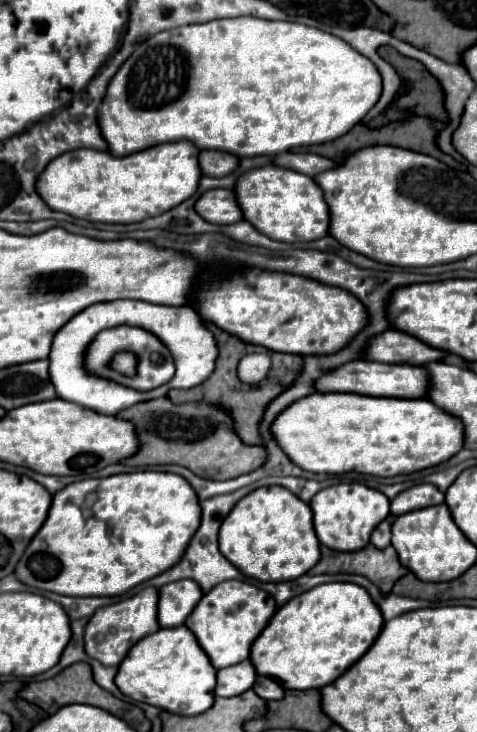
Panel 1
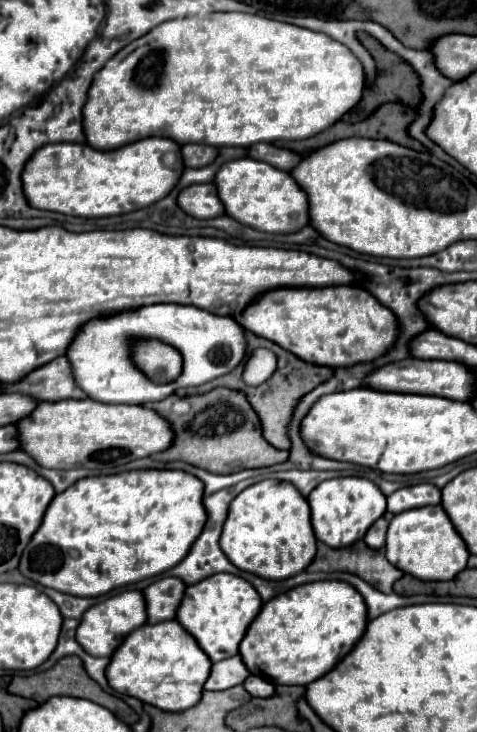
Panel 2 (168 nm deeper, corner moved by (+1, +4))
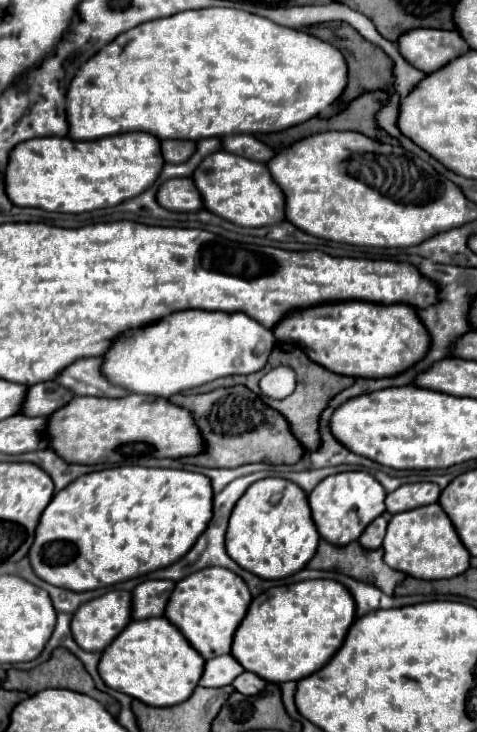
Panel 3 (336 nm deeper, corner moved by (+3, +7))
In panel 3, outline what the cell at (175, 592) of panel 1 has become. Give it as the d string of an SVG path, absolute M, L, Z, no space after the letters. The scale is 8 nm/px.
M145 580L133 590L133 620L163 616L175 588L173 580Z

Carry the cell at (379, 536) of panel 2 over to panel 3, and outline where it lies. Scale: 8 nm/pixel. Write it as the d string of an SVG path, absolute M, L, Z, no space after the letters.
M379 516L377 520L373 520L365 530L363 534L359 536L359 544L367 550L377 550L381 548L383 544L383 538L385 538L385 530L387 530L387 520L383 516Z

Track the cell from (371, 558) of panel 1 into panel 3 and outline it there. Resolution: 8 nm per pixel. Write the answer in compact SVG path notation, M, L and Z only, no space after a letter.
M319 540L317 554L307 564L315 570L337 570L361 582L371 582L385 594L393 594L395 586L405 578L403 572L393 570L383 560L383 550L367 550L359 542L347 546L333 546Z

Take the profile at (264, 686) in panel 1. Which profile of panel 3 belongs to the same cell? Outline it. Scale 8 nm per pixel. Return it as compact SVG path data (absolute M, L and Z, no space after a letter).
M243 672L243 676L235 678L233 686L245 696L253 696L253 694L259 694L265 688L265 680L261 680L253 672Z

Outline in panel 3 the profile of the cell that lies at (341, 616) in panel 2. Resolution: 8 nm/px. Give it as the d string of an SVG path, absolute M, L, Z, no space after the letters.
M303 580L289 586L269 588L267 592L253 598L247 616L243 618L243 622L235 632L231 654L239 660L239 664L247 672L255 672L259 678L267 682L301 680L315 674L319 668L323 668L323 664L327 664L327 660L331 660L331 656L335 656L353 620L355 620L355 600L351 592L335 580Z

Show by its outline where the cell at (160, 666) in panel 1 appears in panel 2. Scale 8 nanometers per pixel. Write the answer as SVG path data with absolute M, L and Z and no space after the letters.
M173 619L169 623L145 623L131 631L127 639L123 639L121 647L111 655L105 675L109 687L117 693L135 697L163 711L185 711L201 699L209 667L209 657L201 647L197 647L197 641L181 627L181 623Z

